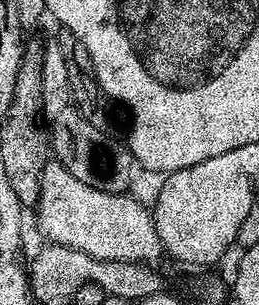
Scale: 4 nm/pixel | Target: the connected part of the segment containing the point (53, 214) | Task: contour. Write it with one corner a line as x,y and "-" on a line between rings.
49,160
44,165
44,175
40,181
40,199
37,200
34,210
35,213
40,213
40,230
45,234
49,243
57,246
69,246
78,252
86,252
92,258
101,258
104,262
143,262
145,264
156,264
162,255
162,247
160,245
160,237
156,231
156,225
152,222
152,215
149,207
143,206
136,198
131,198
131,193
125,192
122,194
111,194
110,192
102,192
98,188
90,188
90,184
82,184
82,180
77,180
76,177
70,176
70,172
66,172
66,168
60,162

